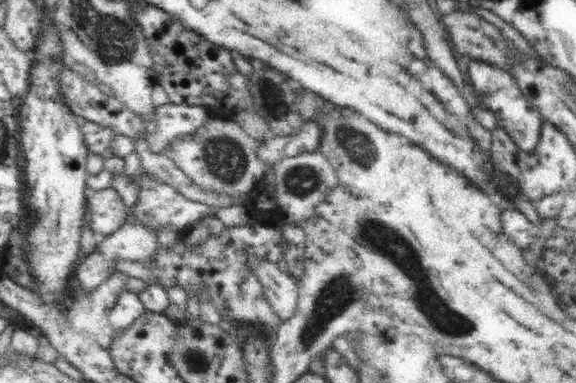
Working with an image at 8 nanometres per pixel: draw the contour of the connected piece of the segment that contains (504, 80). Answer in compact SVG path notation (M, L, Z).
M470 59L468 75L478 90L478 96L480 96L481 105L483 105L481 123L504 128L520 150L524 150L526 153L531 152L538 143L544 119L539 110L532 107L528 99L524 97L519 85L508 70L498 68L488 62Z

